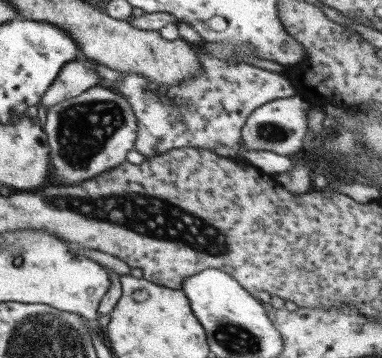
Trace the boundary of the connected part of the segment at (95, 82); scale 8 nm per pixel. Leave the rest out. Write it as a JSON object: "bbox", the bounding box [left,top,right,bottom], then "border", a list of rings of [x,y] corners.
{"bbox":[41,57,101,109],"border":[[[85,57],[75,59],[63,65],[53,84],[44,92],[41,104],[48,109],[90,88],[98,88],[101,84],[96,61]]]}

